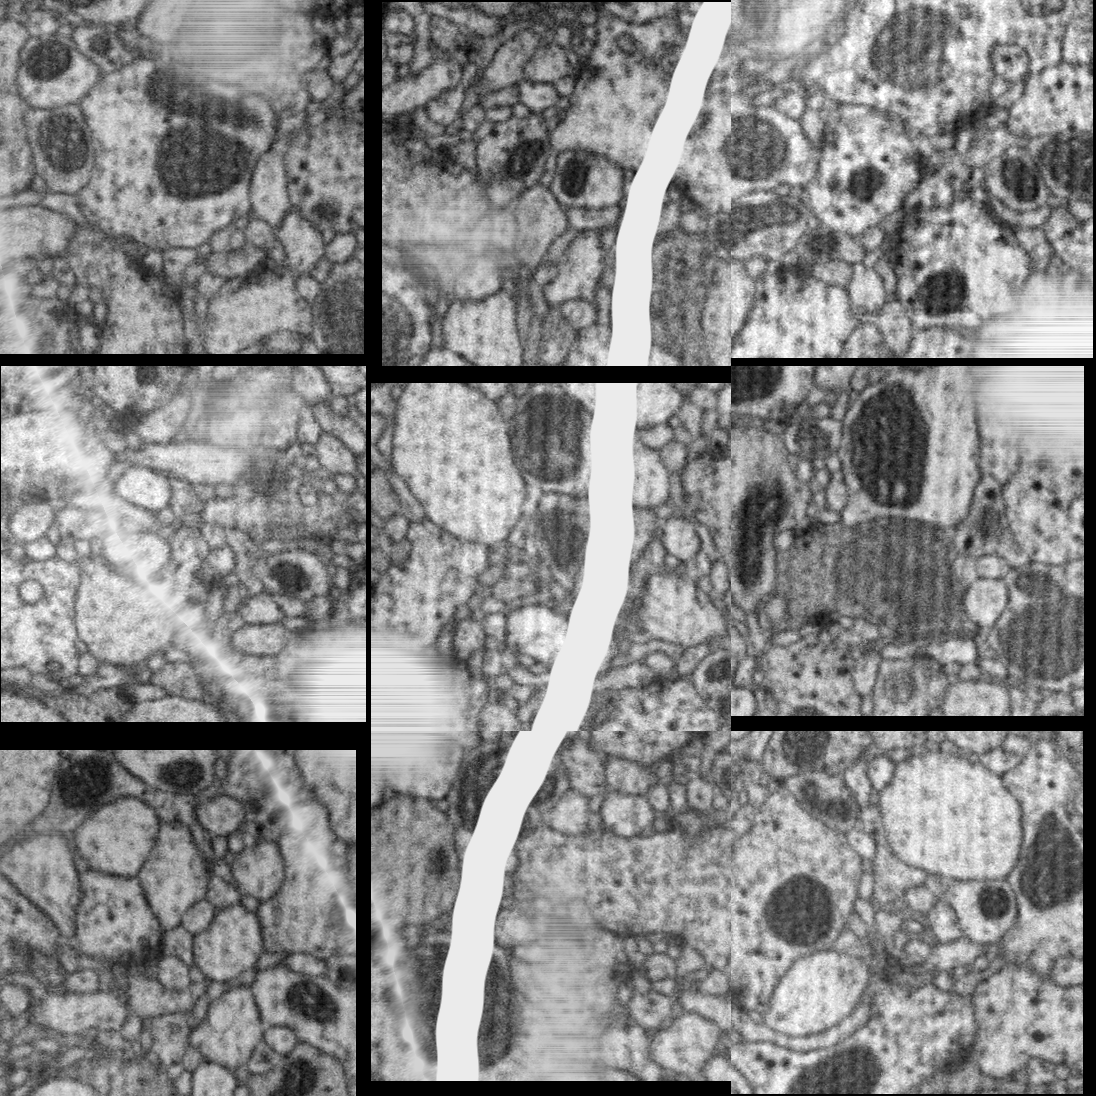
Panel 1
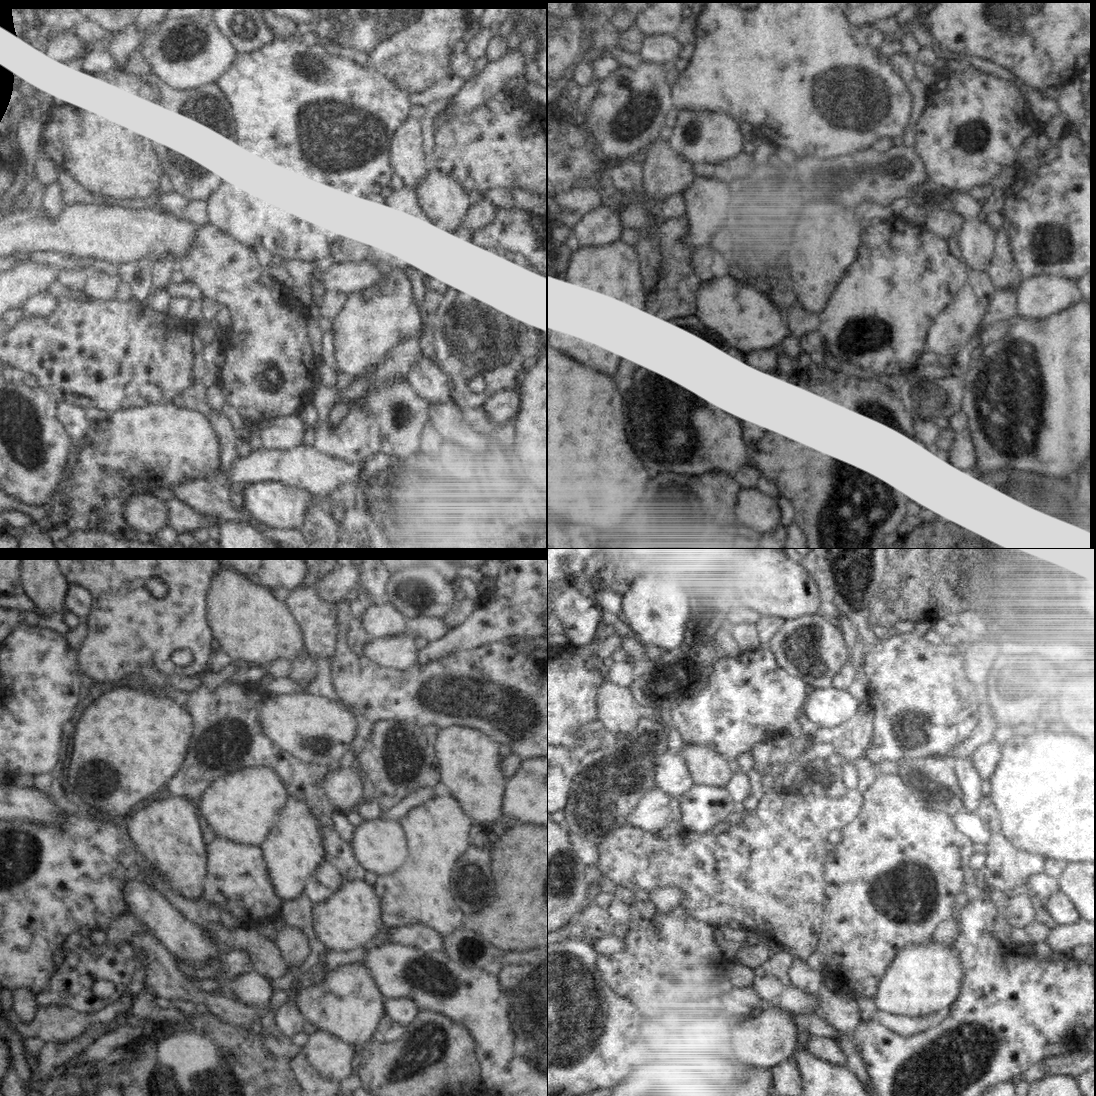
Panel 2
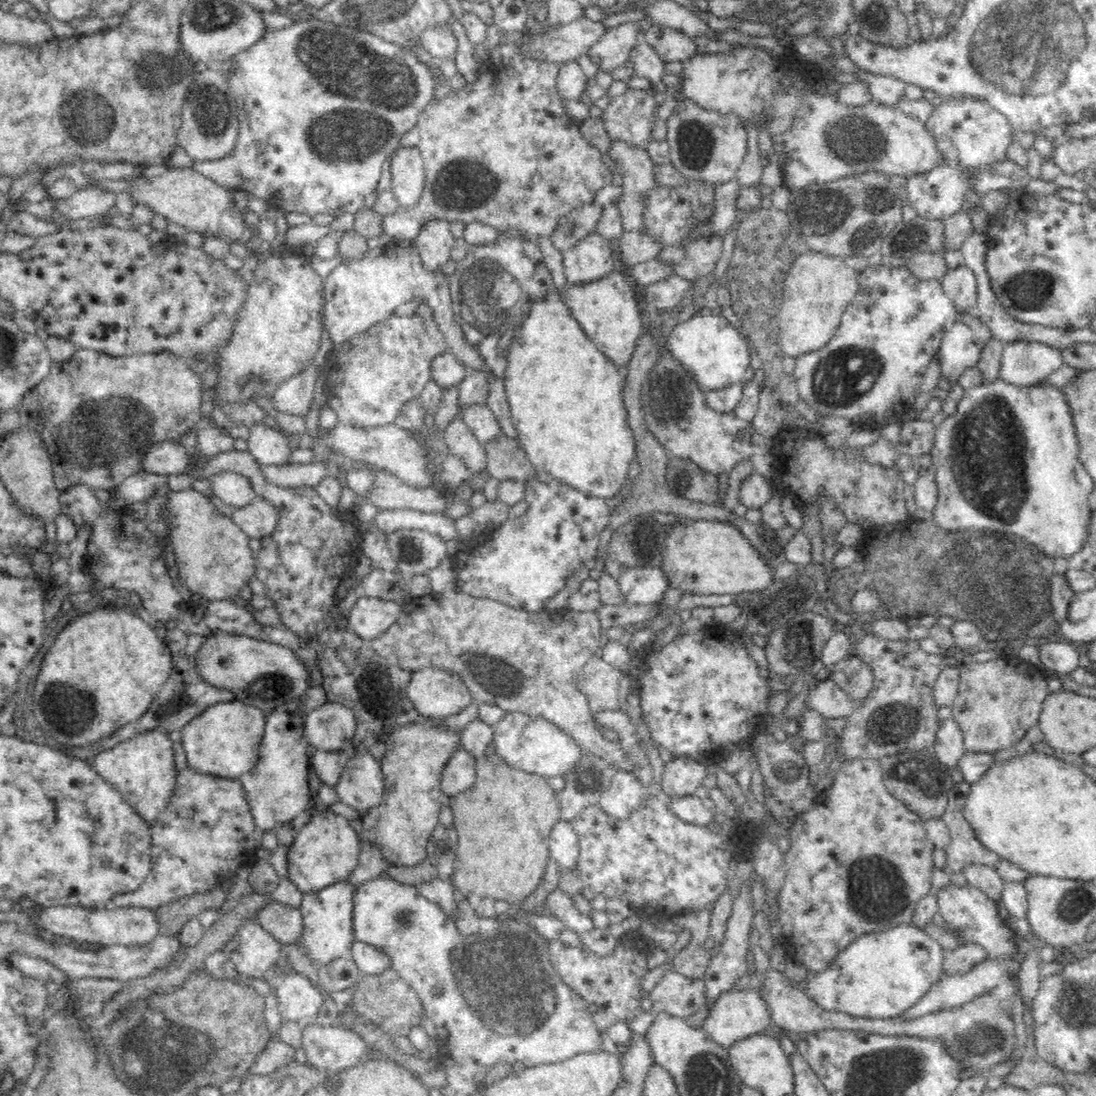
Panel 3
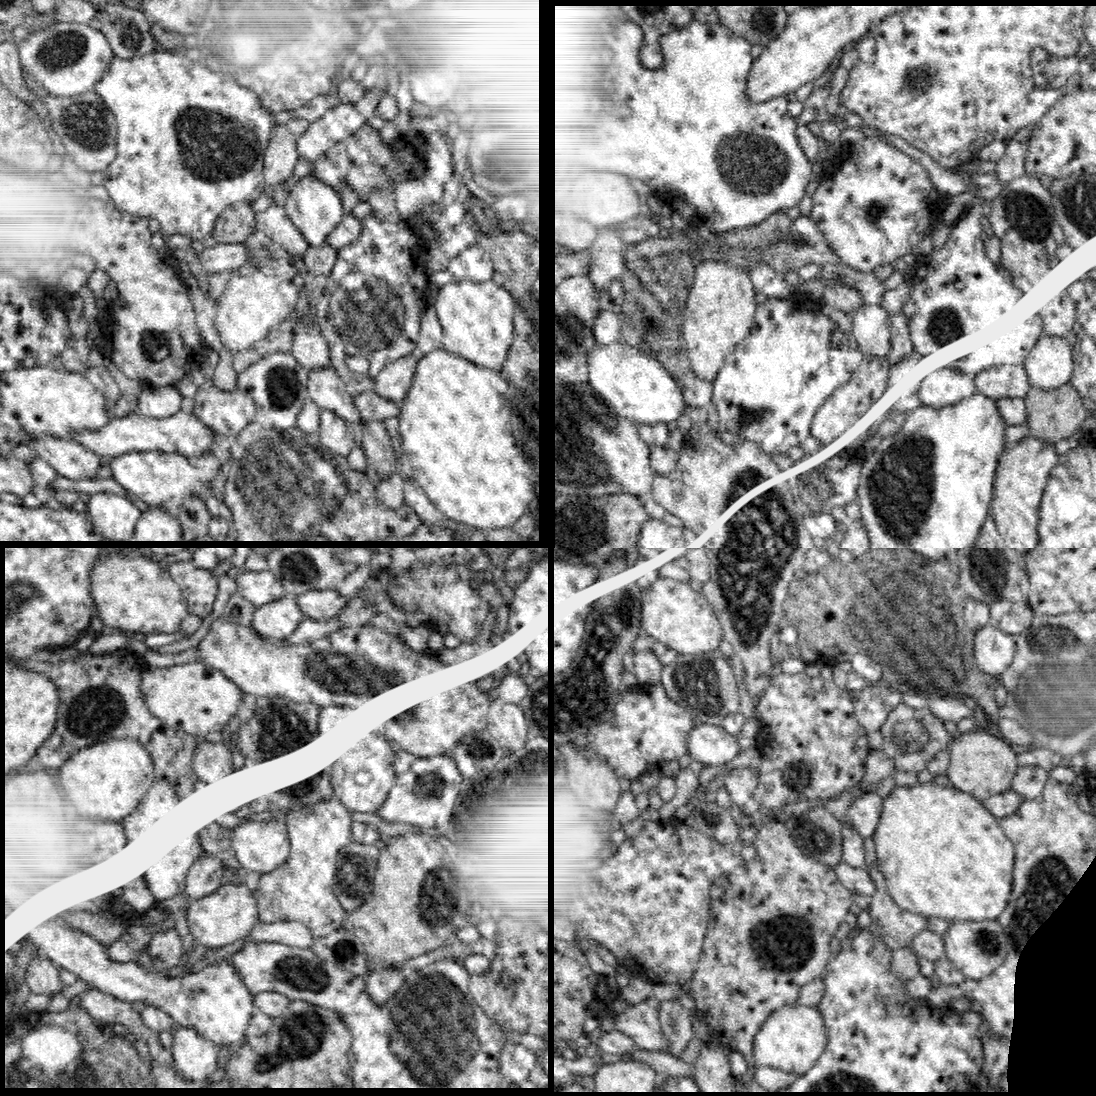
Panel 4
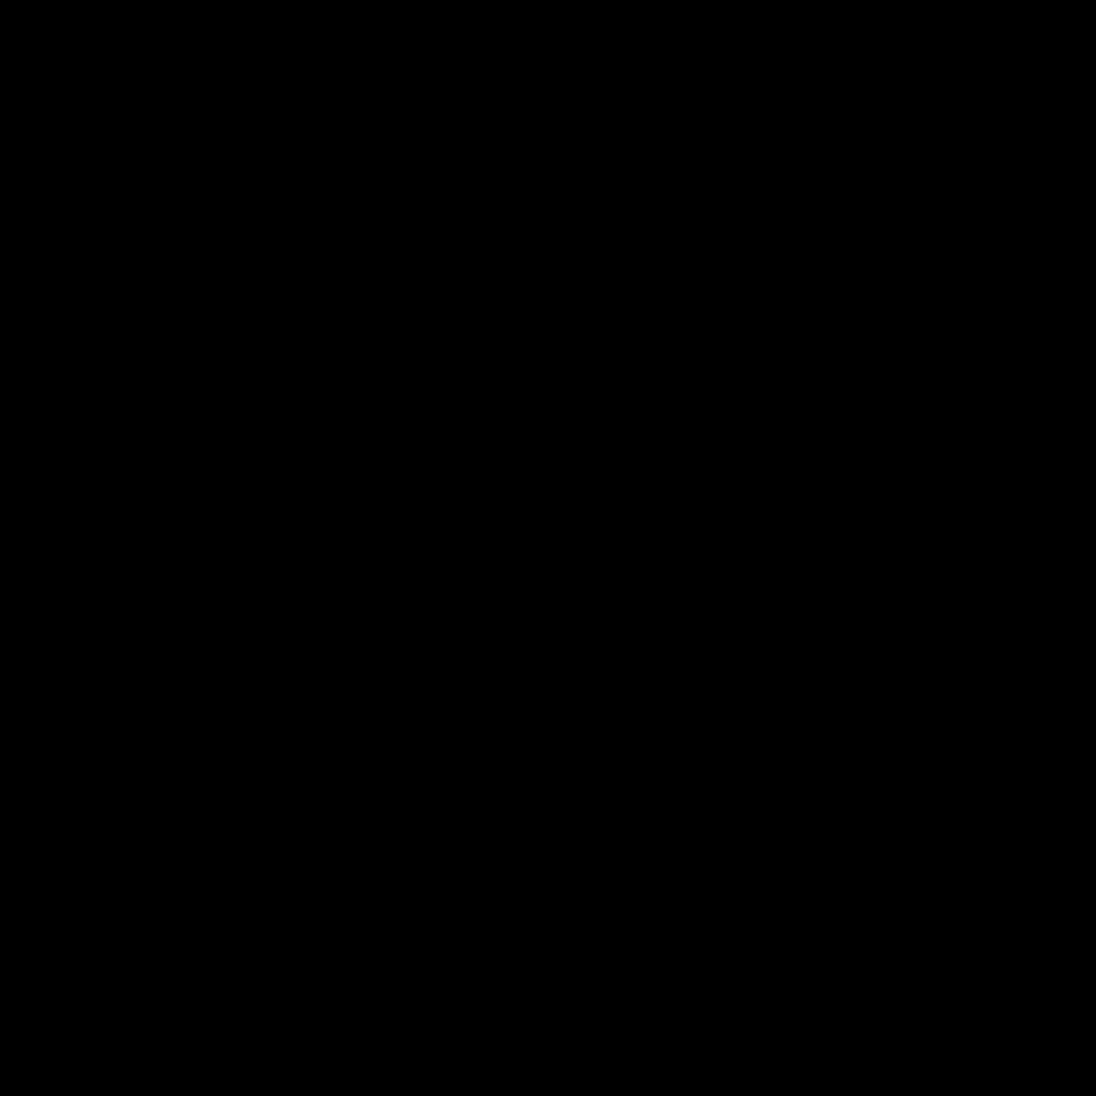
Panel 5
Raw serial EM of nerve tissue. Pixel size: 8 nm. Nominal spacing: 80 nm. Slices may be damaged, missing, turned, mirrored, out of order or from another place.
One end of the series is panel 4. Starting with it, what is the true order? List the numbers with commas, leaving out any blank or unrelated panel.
4, 2, 1, 3

